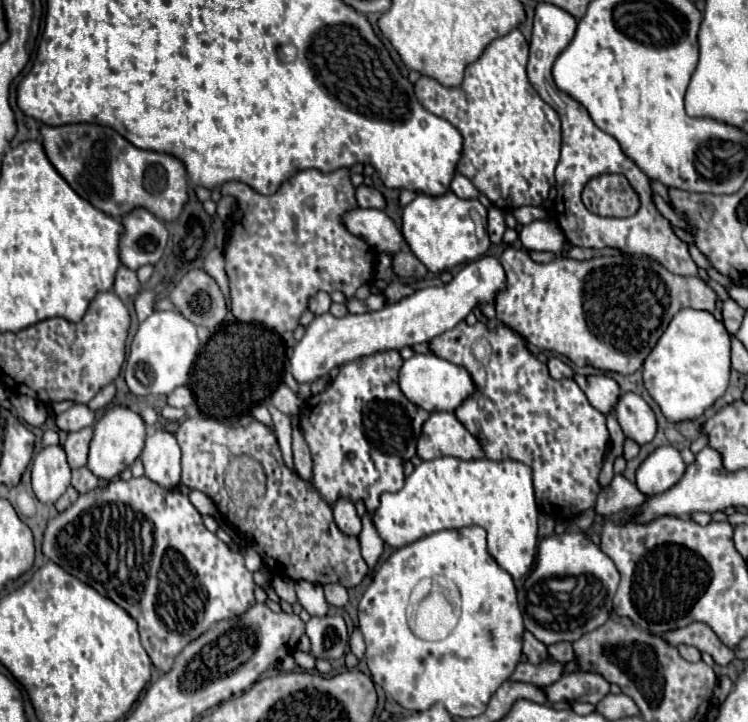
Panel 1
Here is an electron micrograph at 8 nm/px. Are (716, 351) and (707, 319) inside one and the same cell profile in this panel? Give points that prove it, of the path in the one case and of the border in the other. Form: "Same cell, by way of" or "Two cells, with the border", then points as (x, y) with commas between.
Same cell, by way of (713, 335)

